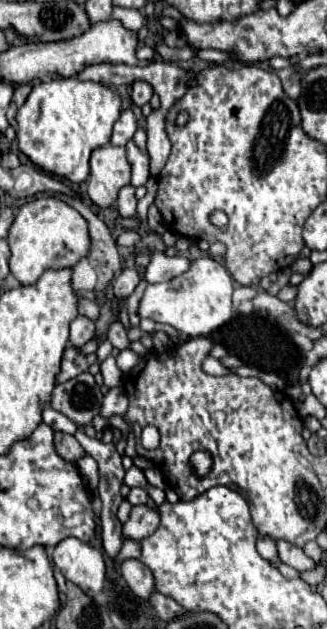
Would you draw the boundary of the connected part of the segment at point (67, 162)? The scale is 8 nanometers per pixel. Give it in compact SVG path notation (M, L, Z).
M51 79L33 85L31 95L17 111L17 145L43 171L81 183L89 175L89 155L95 147L107 145L113 123L121 113L121 99L107 85L93 81Z

